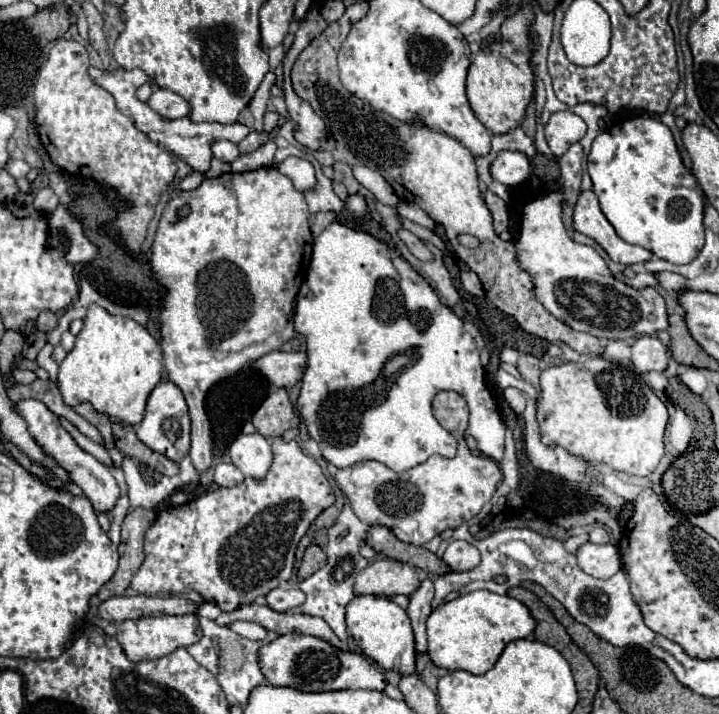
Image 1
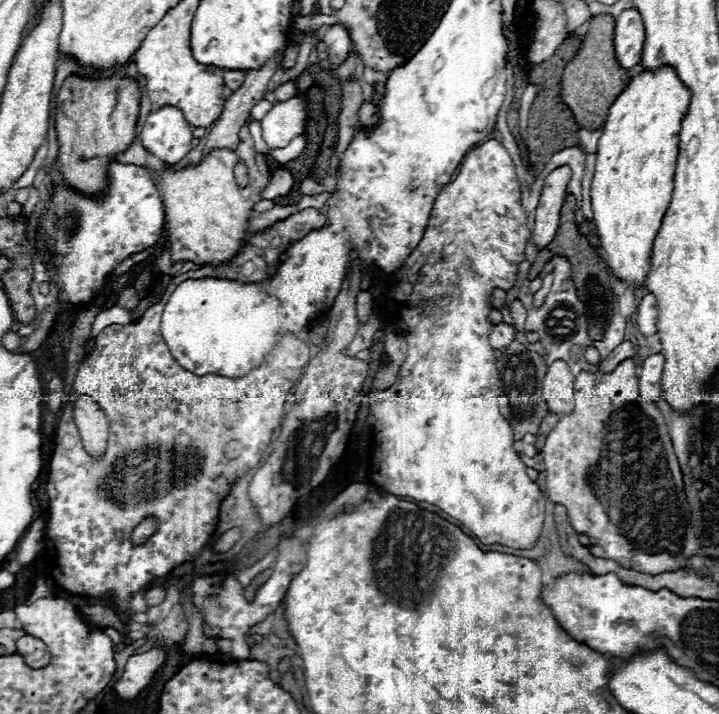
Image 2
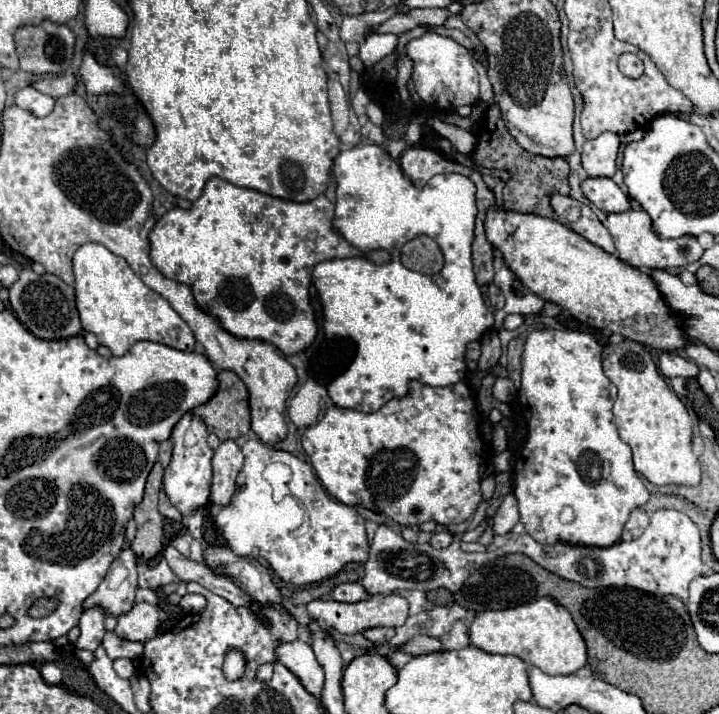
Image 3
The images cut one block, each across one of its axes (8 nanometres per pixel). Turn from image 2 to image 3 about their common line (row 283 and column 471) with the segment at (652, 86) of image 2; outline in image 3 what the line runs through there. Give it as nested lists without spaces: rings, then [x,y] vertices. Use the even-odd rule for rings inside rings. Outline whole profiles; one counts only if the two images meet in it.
[[[540,598],[506,610],[478,612],[470,626],[470,644],[488,654],[514,654],[544,674],[574,674],[586,666],[586,644],[568,614],[568,610],[552,598]]]

